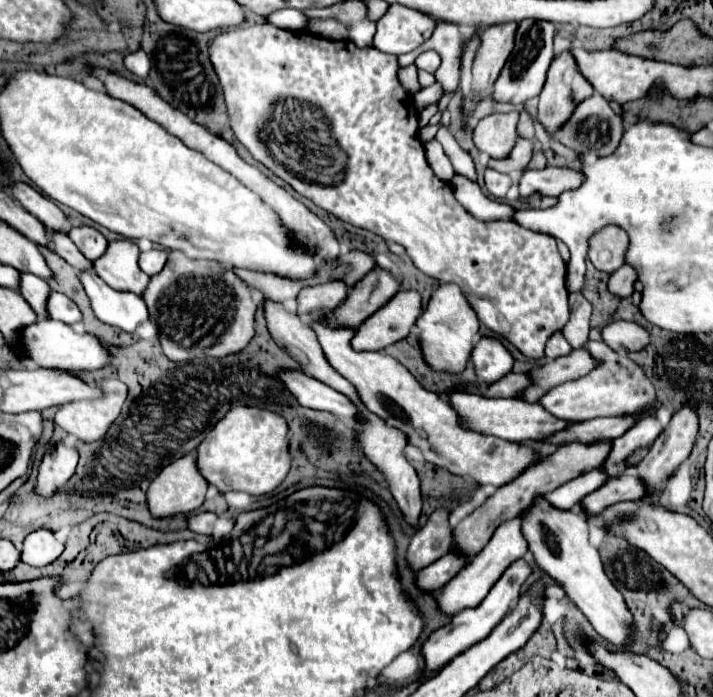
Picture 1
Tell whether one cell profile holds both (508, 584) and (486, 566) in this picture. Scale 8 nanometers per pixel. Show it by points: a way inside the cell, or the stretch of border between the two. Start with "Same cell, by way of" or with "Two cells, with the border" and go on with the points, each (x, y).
Two cells, with the border (453, 616), (465, 609), (477, 607), (485, 599), (491, 587), (499, 580), (499, 577), (503, 575), (505, 569), (511, 563), (523, 558)

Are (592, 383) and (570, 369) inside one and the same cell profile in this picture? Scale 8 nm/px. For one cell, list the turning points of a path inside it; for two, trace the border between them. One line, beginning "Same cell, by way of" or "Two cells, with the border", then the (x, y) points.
Two cells, with the border (539, 403), (541, 397), (546, 395), (546, 392), (551, 391), (553, 387), (581, 378), (594, 369), (594, 359), (585, 347)

